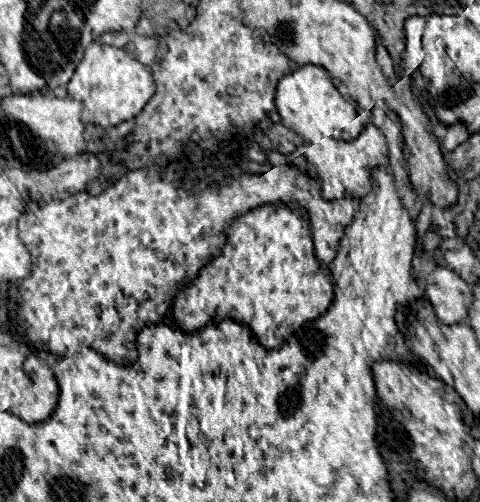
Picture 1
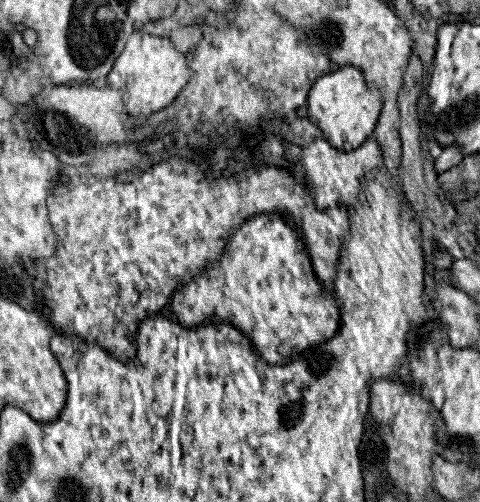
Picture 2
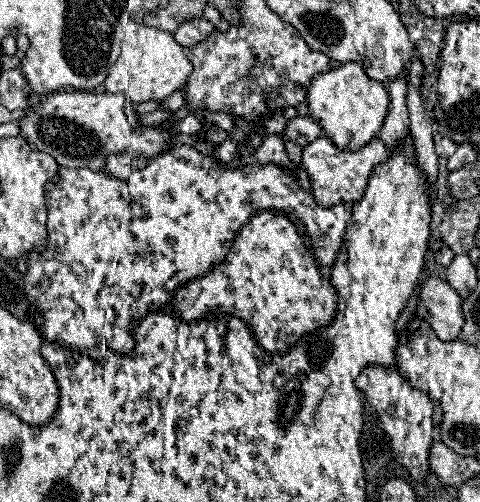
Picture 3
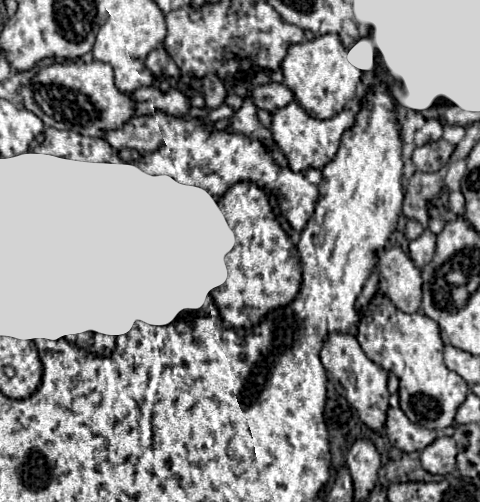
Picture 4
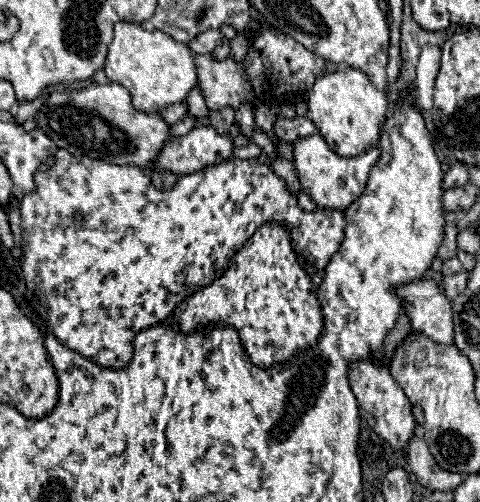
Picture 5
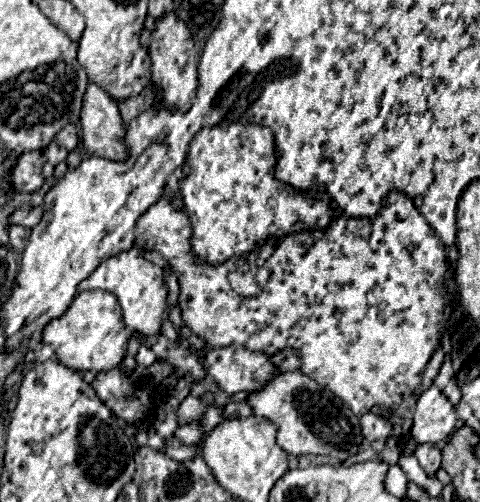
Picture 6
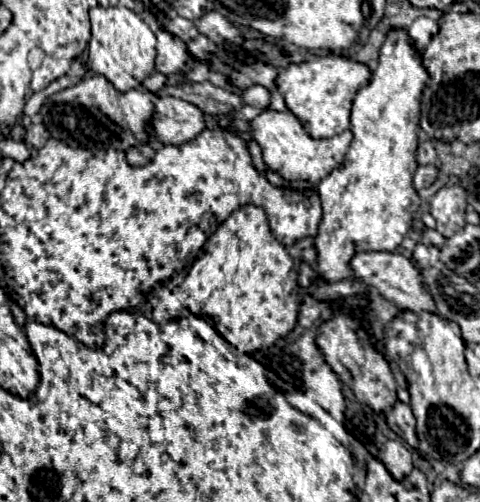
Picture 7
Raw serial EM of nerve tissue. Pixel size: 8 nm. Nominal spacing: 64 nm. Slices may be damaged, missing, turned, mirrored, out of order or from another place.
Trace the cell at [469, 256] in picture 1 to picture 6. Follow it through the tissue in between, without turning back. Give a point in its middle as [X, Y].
[67, 138]

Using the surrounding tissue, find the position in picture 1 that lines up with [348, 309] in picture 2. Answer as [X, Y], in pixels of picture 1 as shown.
[341, 285]

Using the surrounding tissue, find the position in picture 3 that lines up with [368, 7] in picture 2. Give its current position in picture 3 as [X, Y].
[371, 4]

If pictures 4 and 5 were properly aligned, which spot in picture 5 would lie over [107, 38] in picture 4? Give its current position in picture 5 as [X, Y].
[117, 57]

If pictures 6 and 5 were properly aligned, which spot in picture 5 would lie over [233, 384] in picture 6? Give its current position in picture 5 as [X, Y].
[203, 131]

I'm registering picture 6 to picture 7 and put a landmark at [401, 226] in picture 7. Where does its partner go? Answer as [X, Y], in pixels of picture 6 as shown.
[77, 178]

